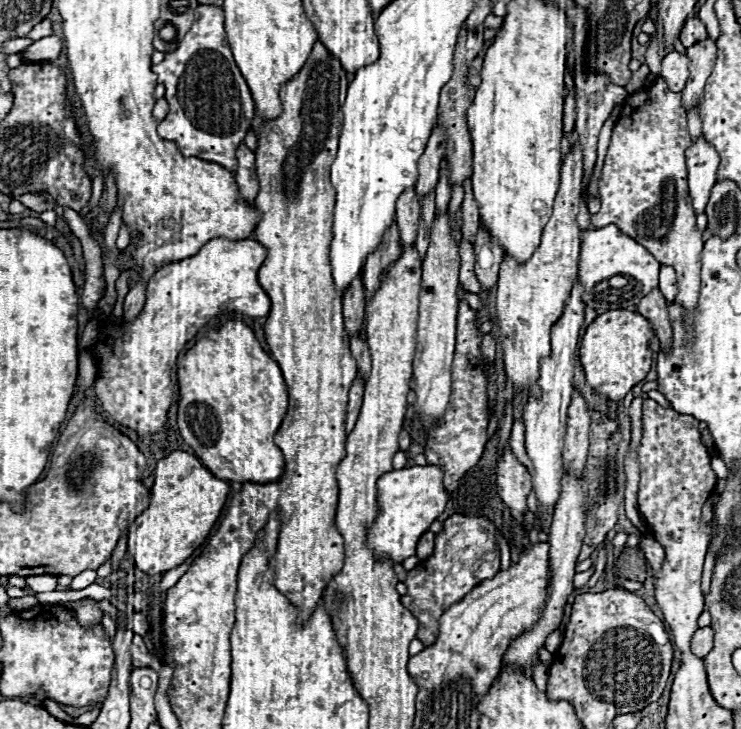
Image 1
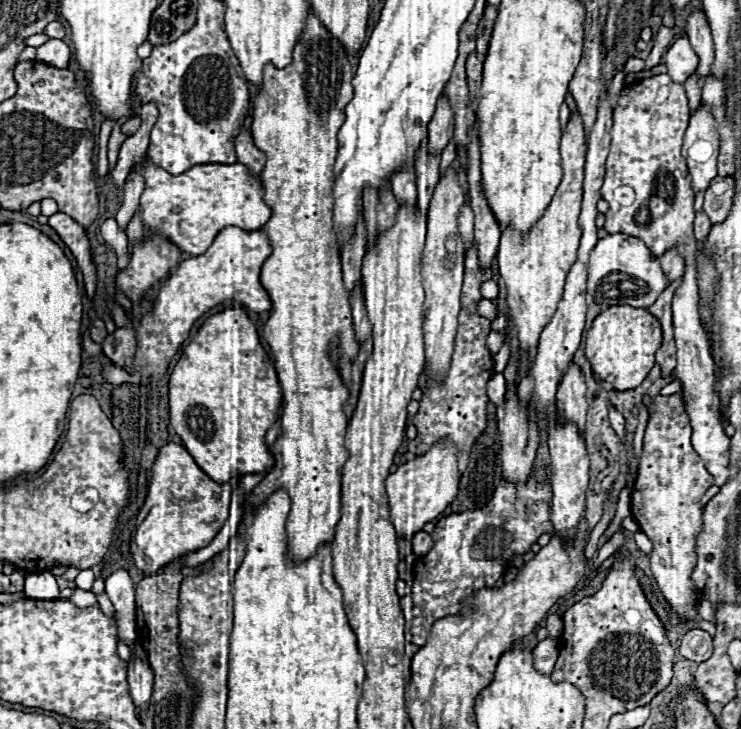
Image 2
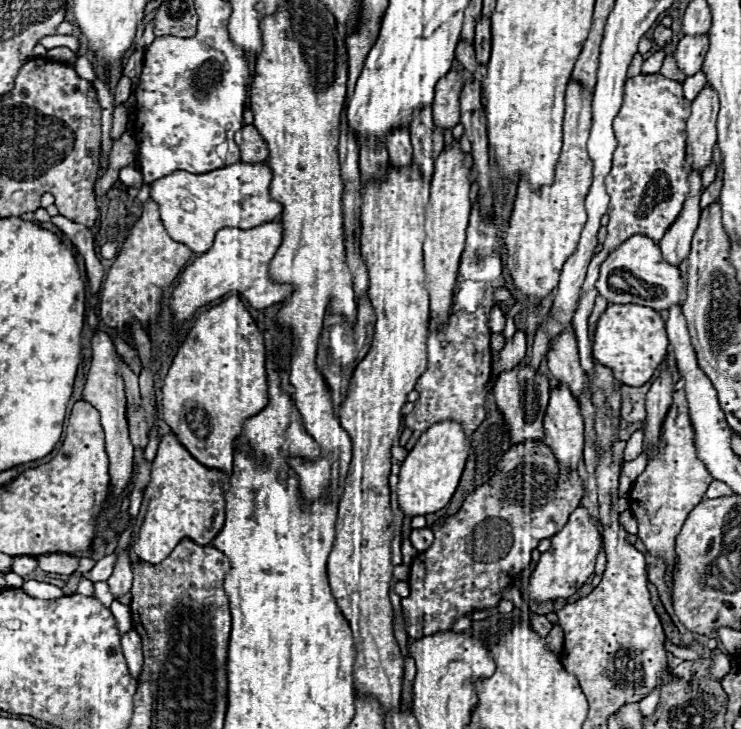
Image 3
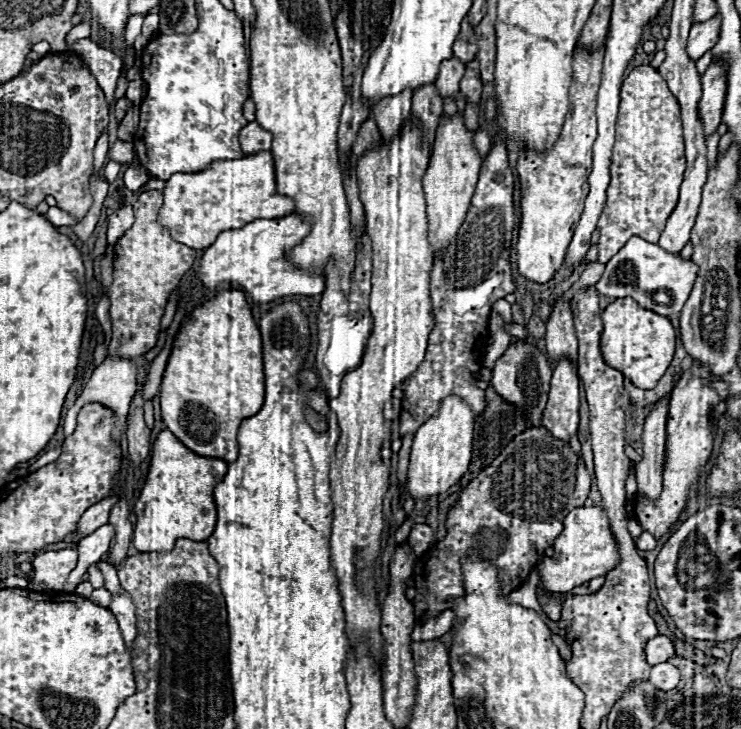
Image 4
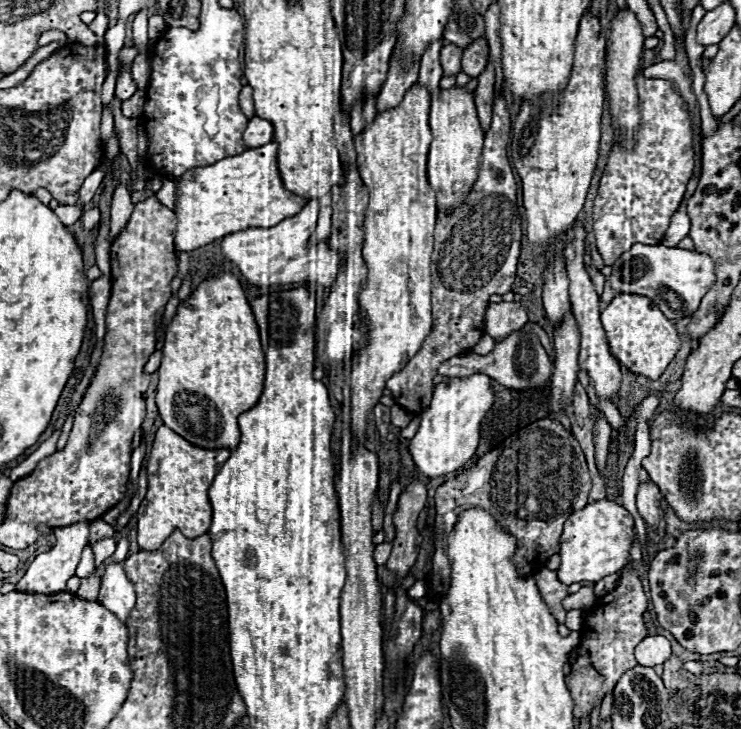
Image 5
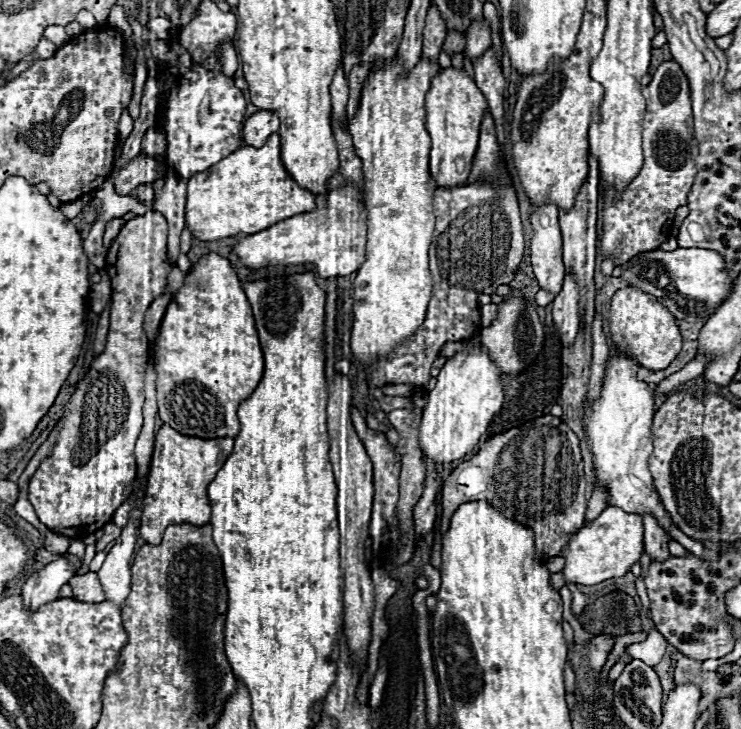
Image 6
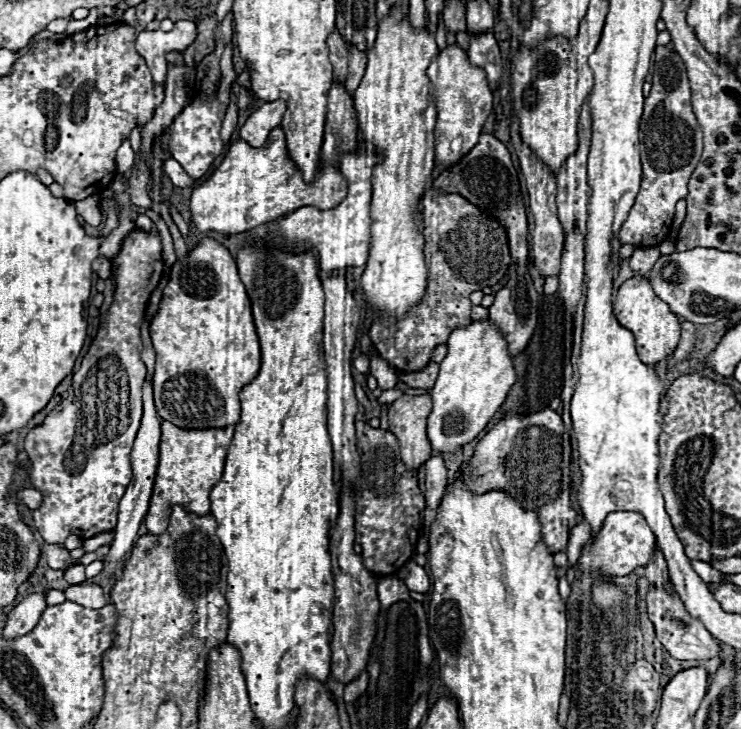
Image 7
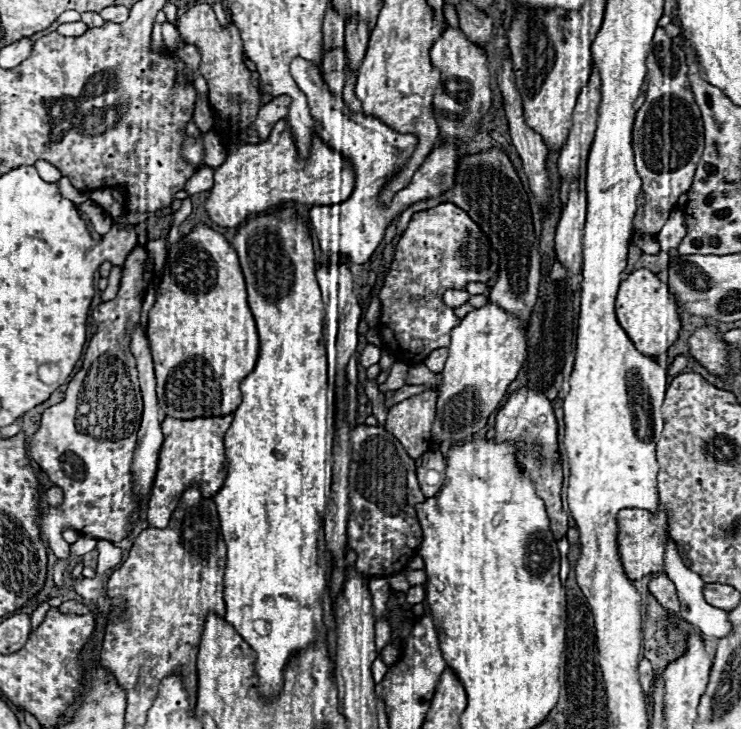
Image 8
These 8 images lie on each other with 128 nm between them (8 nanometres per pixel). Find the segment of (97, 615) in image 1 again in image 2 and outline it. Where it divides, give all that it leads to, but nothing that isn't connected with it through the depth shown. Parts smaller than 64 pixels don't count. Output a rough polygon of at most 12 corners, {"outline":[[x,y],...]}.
{"outline":[[78,590],[70,598],[78,608],[92,608],[98,604],[94,592]]}

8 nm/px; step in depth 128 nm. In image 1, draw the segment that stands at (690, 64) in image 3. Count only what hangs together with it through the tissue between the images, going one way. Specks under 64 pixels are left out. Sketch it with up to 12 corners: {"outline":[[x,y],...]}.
{"outline":[[688,56],[662,58],[660,78],[680,92],[688,80]]}

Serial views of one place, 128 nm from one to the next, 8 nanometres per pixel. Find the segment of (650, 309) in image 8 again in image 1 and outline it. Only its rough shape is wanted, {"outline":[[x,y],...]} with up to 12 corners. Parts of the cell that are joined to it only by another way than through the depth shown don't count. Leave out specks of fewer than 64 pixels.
{"outline":[[608,310],[584,332],[596,394],[620,402],[652,366],[652,324]]}

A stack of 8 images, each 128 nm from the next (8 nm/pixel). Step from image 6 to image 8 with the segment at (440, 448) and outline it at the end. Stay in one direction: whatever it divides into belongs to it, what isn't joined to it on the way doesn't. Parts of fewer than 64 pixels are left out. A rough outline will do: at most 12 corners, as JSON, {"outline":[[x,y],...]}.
{"outline":[[492,302],[452,328],[432,436],[486,426],[526,358]]}

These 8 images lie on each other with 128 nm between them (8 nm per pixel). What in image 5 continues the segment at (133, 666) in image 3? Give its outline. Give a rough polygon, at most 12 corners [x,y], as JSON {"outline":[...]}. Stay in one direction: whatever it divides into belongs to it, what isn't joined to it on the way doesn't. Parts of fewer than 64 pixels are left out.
{"outline":[[122,562],[106,566],[98,602],[122,624],[136,604]]}

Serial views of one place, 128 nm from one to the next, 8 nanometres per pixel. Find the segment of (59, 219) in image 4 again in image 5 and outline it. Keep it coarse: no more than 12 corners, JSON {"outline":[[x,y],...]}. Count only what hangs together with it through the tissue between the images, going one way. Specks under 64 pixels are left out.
{"outline":[[58,206],[54,212],[64,226],[82,216],[80,206]]}

